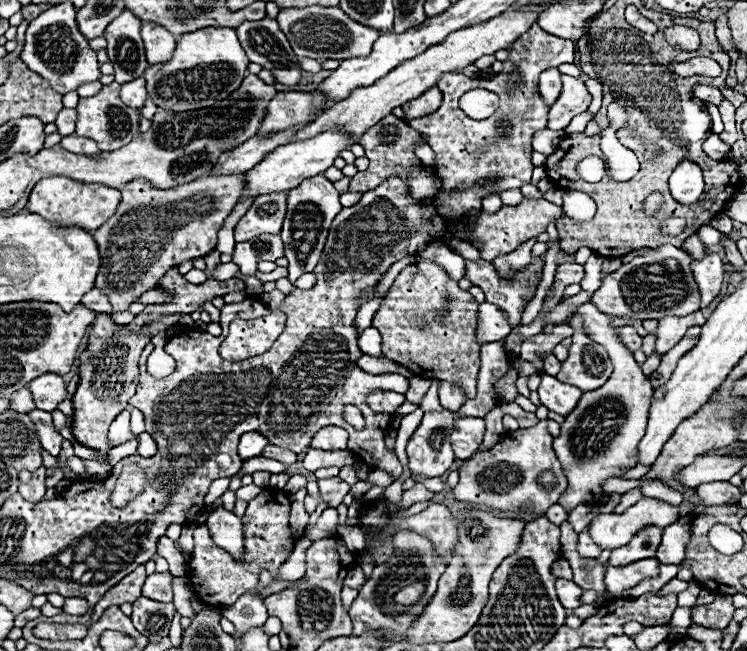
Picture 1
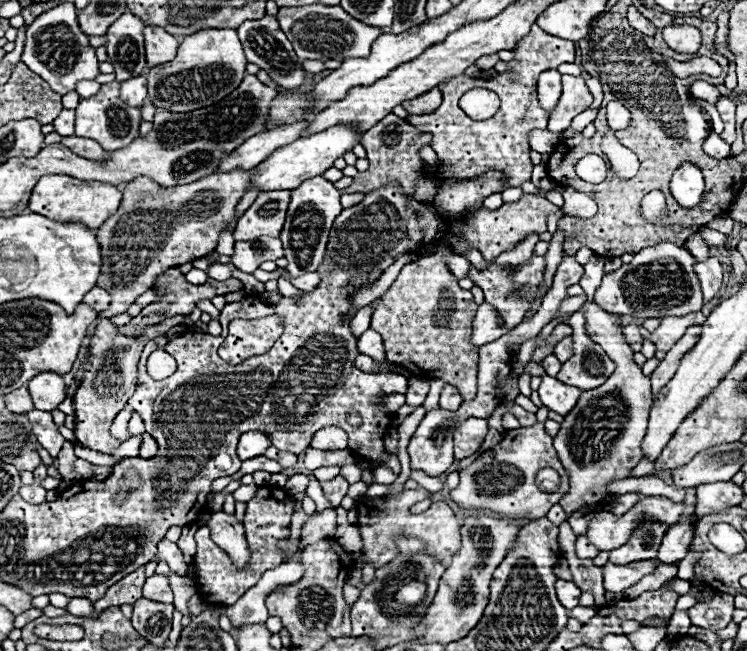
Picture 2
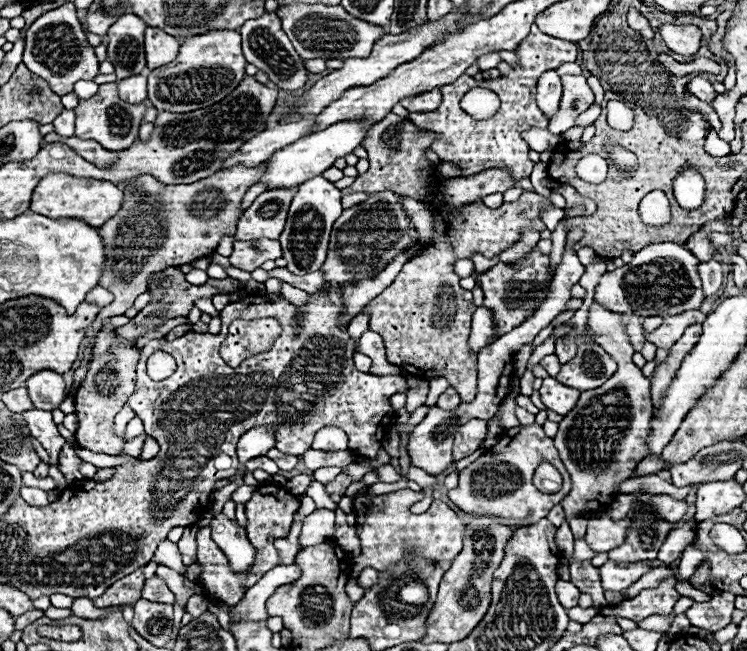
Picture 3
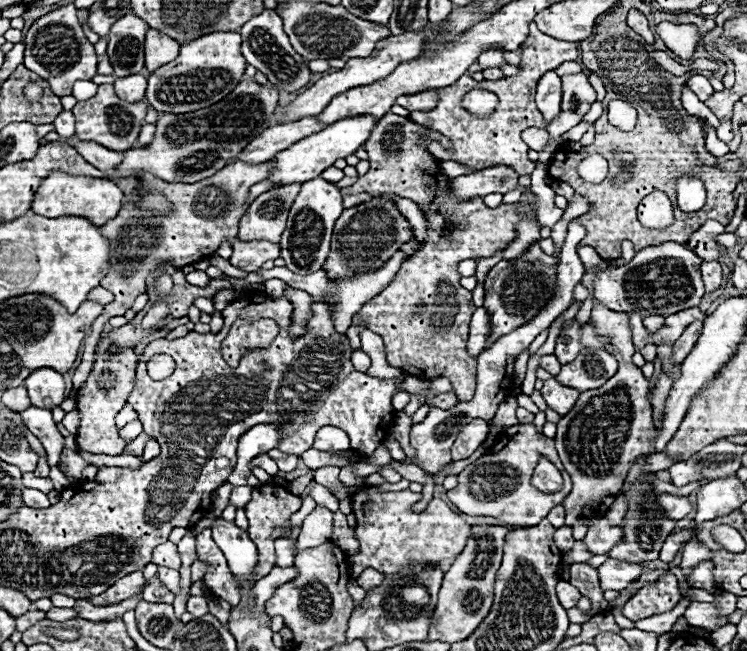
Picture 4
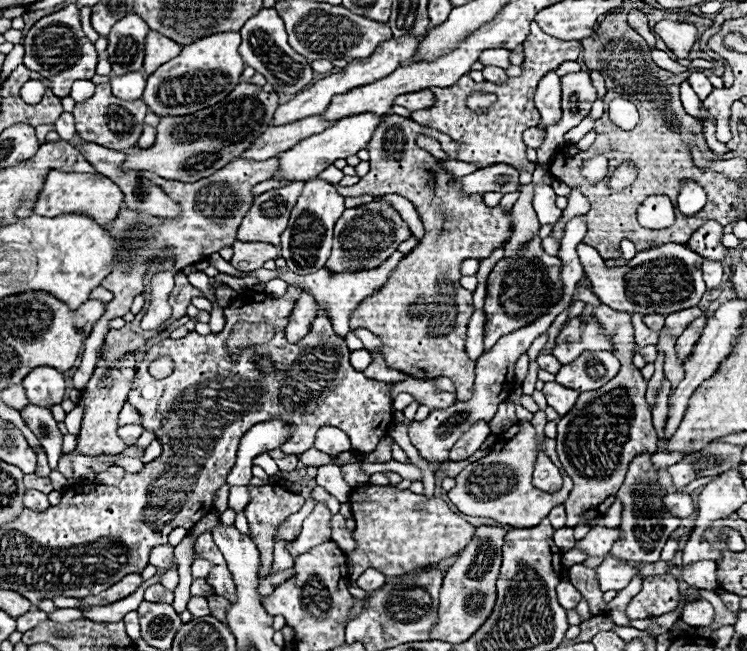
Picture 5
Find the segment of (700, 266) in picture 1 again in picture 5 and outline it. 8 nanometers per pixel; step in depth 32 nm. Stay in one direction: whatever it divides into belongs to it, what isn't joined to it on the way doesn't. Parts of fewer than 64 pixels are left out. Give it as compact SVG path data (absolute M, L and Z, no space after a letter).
M704 260L702 274L704 274L704 282L706 282L708 290L714 290L722 282L722 264L716 260Z

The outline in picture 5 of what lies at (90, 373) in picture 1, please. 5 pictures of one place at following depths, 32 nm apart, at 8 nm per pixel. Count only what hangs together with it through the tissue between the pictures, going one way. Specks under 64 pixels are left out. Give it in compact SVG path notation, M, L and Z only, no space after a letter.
M126 354L124 358L116 360L116 364L106 364L102 356L98 356L98 364L94 368L92 378L88 380L86 388L80 392L80 406L84 408L82 416L82 428L78 434L78 444L76 444L76 454L99 455L99 454L118 454L121 453L126 445L118 437L119 428L117 417L127 401L128 392L132 388L134 380L134 370L136 370L136 356Z

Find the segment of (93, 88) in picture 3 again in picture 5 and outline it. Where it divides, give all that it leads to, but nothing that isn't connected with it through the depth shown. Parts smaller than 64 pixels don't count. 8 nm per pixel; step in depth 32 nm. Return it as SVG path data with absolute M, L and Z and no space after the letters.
M80 80L80 82L74 82L70 96L72 96L76 102L84 102L84 100L88 100L90 96L94 96L94 90L96 90L96 84L92 84L92 80Z

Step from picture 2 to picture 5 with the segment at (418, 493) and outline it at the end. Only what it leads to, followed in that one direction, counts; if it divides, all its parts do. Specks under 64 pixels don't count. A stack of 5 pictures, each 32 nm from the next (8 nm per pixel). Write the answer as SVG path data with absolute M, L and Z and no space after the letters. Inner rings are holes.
M372 484L358 486L350 494L350 506L356 518L353 538L358 542L358 548L348 554L350 580L358 580L366 568L376 568L386 576L398 576L414 568L438 564L440 560L462 552L474 536L474 526L454 514L444 500L426 500L422 494L410 490L390 490ZM418 504L424 506L416 510L414 506Z

